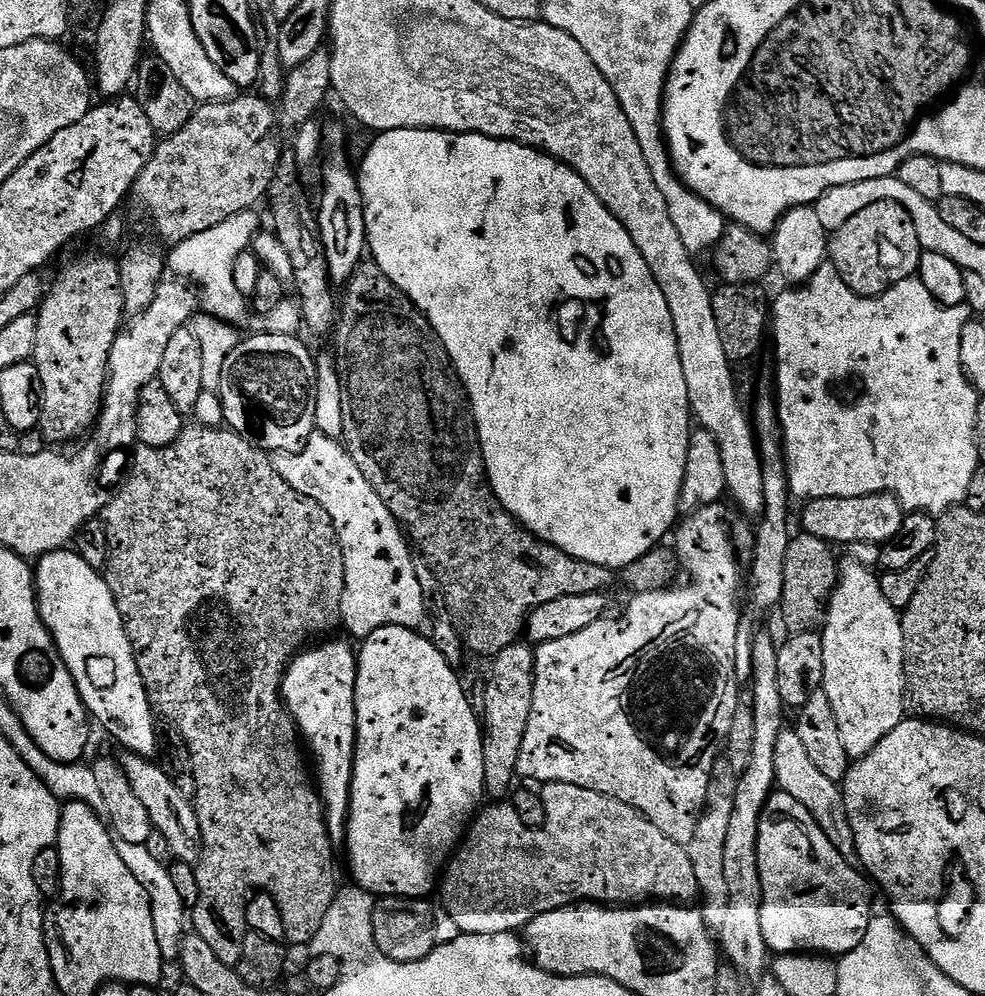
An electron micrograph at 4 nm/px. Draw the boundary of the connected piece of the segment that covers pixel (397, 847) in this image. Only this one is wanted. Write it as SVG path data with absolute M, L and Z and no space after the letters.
M386 626L382 630L374 630L358 648L356 661L356 761L352 767L352 797L348 807L348 827L346 829L346 845L348 844L348 864L352 867L355 887L371 894L381 896L414 896L424 898L428 891L437 887L442 873L463 841L478 809L480 799L485 799L484 791L484 734L482 720L472 709L464 688L460 685L457 669L447 664L446 658L435 649L427 635L419 636L419 631L402 626Z

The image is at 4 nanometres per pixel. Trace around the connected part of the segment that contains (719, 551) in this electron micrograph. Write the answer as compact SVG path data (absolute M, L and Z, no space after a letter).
M720 502L707 504L706 506L699 508L696 512L687 513L687 515L679 521L678 527L675 529L674 537L676 536L676 545L674 545L674 551L676 553L679 567L683 569L683 571L685 568L685 570L689 572L688 584L682 585L681 588L676 588L677 586L669 586L666 588L660 588L656 592L635 593L635 595L631 597L633 600L629 602L628 609L625 610L624 617L622 617L621 620L611 620L611 618L599 620L598 622L594 622L594 626L586 626L586 630L578 630L578 634L570 634L570 638L558 638L558 642L546 642L535 649L536 669L534 670L534 706L530 710L530 722L526 726L526 734L522 738L522 750L518 754L518 762L516 763L517 777L534 778L535 780L540 781L541 785L566 782L570 786L582 786L586 790L601 792L610 798L614 798L618 802L628 804L632 808L638 809L638 811L640 811L640 813L645 816L651 824L658 826L658 830L662 830L662 834L666 834L666 838L670 838L674 842L678 842L685 846L690 842L690 838L694 838L694 830L700 821L700 813L704 811L704 805L708 803L708 784L712 781L712 768L716 765L718 759L718 753L716 753L716 751L718 751L719 748L721 751L722 745L728 739L728 735L730 734L730 722L734 718L734 710L738 706L741 694L741 689L736 683L736 675L734 674L734 638L738 634L738 630L742 623L740 612L736 609L736 578L739 576L740 570L736 566L736 564L738 565L736 547L732 545L732 534L729 521L724 521L724 508L722 505L723 503Z

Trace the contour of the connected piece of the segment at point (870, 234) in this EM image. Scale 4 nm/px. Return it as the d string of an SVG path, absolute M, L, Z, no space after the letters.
M883 200L866 206L866 210L858 210L854 218L847 220L838 231L831 233L828 242L828 260L838 270L842 282L854 290L859 296L881 296L886 290L898 286L898 282L913 279L920 270L922 249L918 242L918 230L914 230L914 222L910 214L898 202Z

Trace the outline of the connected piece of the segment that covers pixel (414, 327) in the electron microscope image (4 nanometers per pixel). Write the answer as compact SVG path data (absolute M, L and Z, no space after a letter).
M374 262L359 264L347 284L343 285L342 292L344 292L344 300L342 296L342 303L338 308L338 319L334 324L335 335L340 335L335 355L338 357L338 368L342 373L346 397L342 443L354 458L358 470L362 470L362 478L366 478L366 482L370 482L370 486L374 486L378 498L382 498L382 502L388 507L390 514L402 525L403 531L406 533L407 539L414 545L415 551L419 555L420 552L424 555L423 563L437 576L437 580L442 586L442 594L445 595L449 616L461 636L465 649L471 655L473 652L474 655L485 656L485 658L496 656L502 650L506 650L506 646L515 644L521 639L522 627L525 625L531 609L546 606L546 602L555 602L557 598L574 598L574 594L604 592L606 588L604 584L610 583L613 576L609 569L598 566L594 562L582 562L578 558L558 550L554 545L547 544L545 540L540 540L533 532L527 532L492 493L492 488L488 485L488 471L484 465L484 455L480 449L480 436L476 433L476 420L472 417L472 405L468 403L464 383L460 381L456 367L448 357L448 351L444 349L444 343L436 337L436 331L432 329L427 318L412 305L403 292L397 290L394 282L390 282L390 278L386 278L384 271Z

